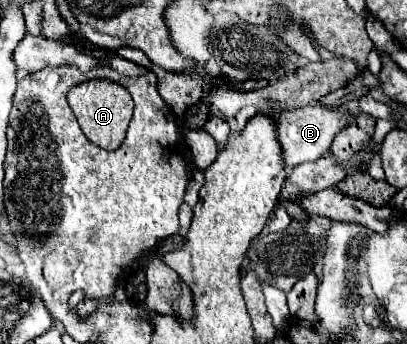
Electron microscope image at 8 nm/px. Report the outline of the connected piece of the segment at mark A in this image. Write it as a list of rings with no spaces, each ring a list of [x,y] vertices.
[[[106,78],[86,80],[86,82],[80,82],[74,88],[70,88],[68,104],[70,104],[70,110],[74,112],[84,136],[92,144],[96,144],[104,150],[116,150],[122,144],[130,116],[132,116],[132,96],[124,86],[120,86],[114,80],[106,80]]]

